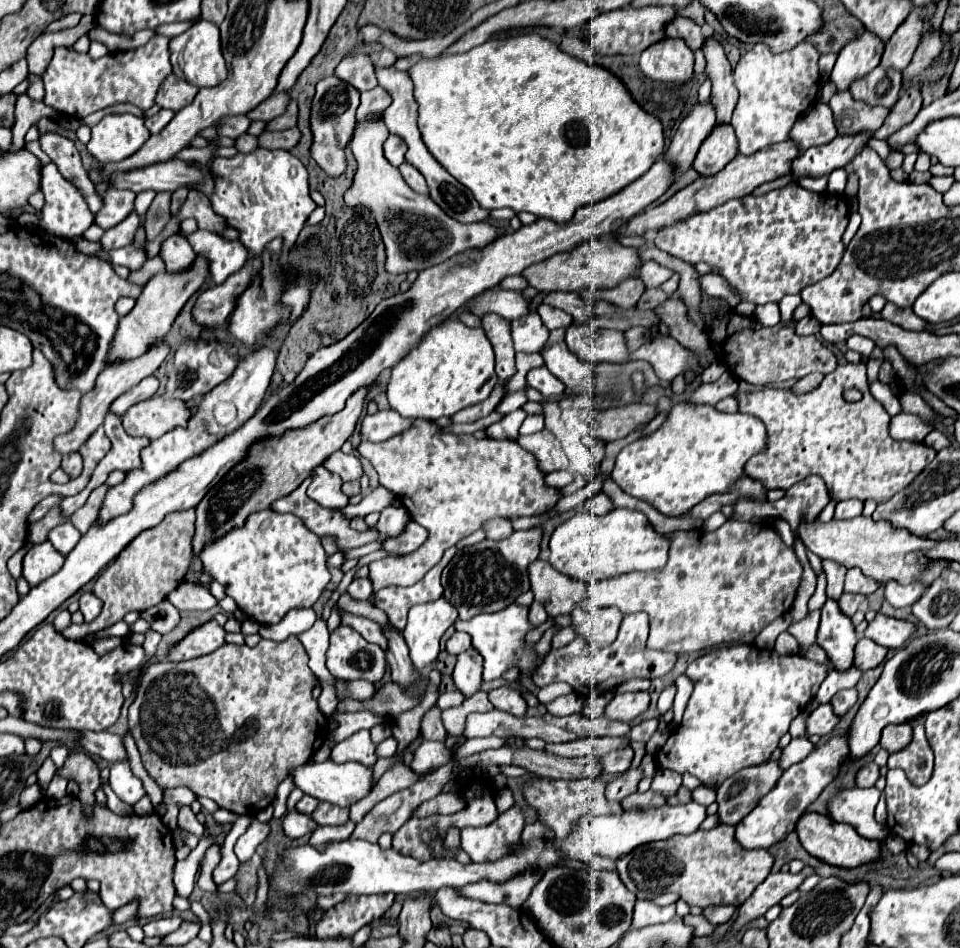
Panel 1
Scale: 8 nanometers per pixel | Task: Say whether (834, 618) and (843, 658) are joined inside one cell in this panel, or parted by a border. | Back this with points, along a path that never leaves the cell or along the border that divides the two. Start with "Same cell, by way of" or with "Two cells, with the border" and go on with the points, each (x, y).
Same cell, by way of (844, 624)

